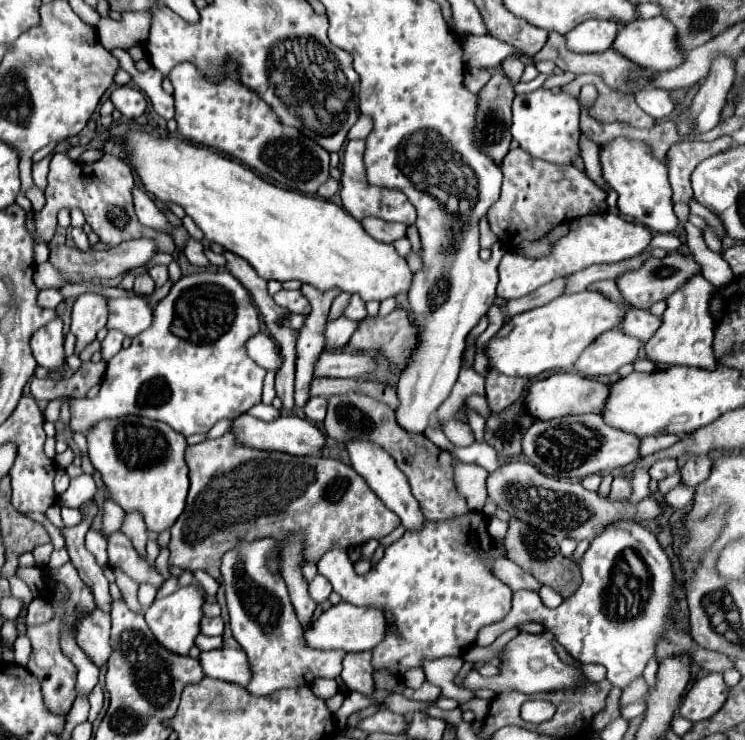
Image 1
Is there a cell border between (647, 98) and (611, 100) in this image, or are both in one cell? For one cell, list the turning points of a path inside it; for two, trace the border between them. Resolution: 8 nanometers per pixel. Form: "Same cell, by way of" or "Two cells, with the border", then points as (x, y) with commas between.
Two cells, with the border (635, 96), (635, 102), (643, 109), (643, 112), (646, 112), (650, 117), (653, 117), (656, 123)

